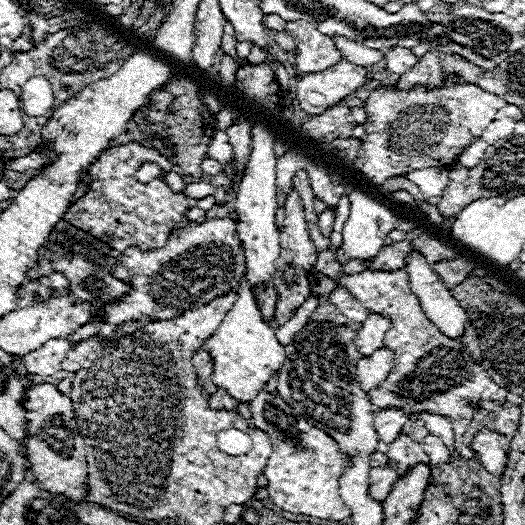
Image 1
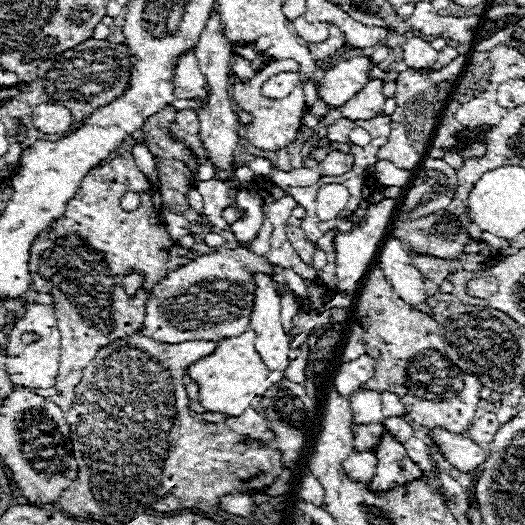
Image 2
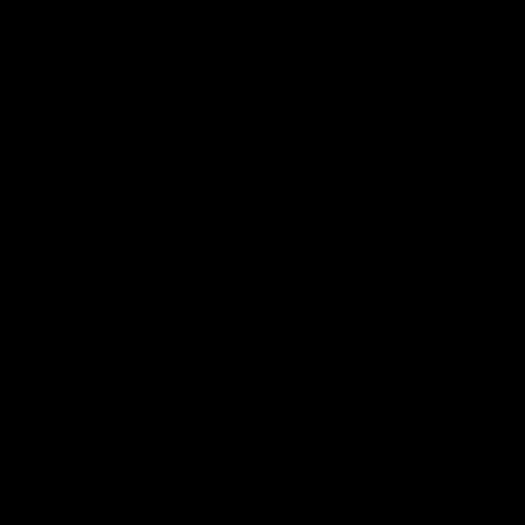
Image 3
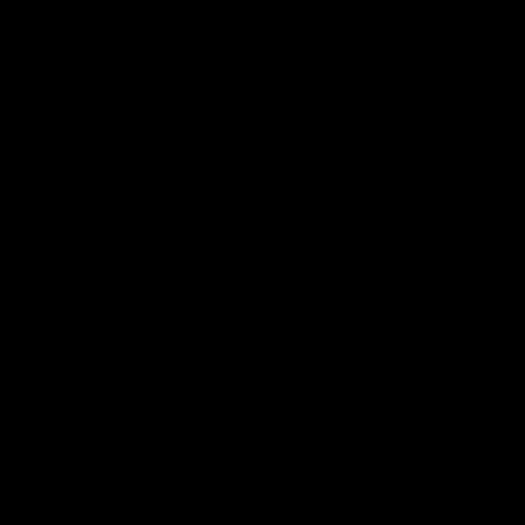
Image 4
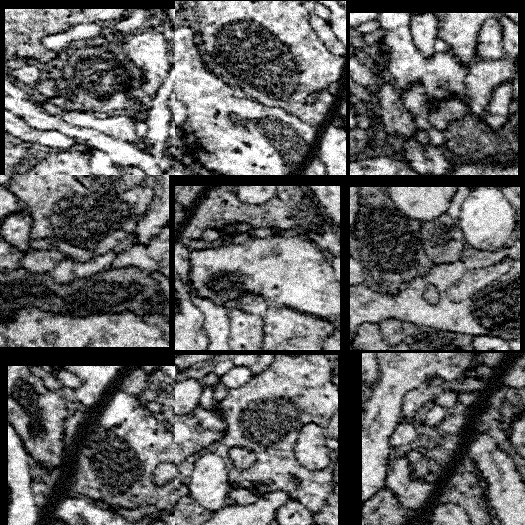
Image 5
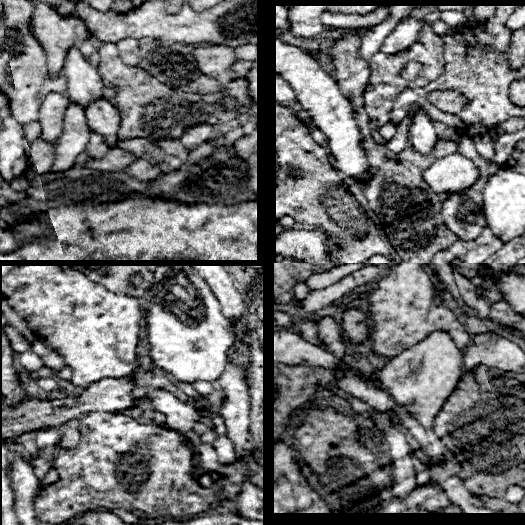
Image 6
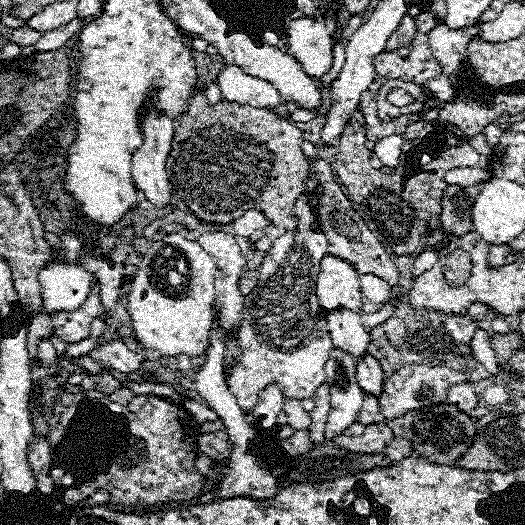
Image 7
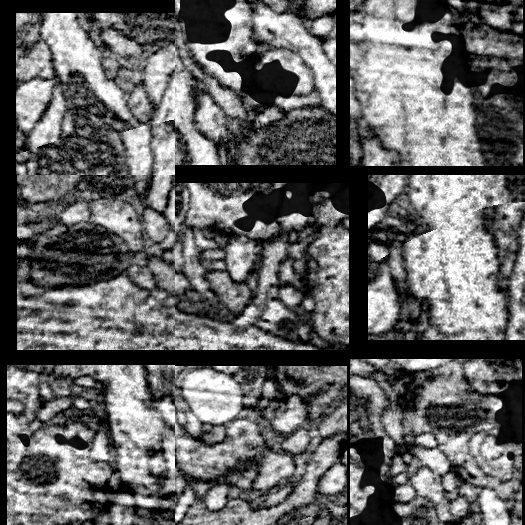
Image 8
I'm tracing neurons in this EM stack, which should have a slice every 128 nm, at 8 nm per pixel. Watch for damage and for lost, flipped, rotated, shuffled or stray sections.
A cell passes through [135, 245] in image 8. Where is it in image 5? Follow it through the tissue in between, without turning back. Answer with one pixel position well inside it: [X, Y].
[63, 209]

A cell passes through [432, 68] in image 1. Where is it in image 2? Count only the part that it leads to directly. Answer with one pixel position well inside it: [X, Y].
[447, 56]

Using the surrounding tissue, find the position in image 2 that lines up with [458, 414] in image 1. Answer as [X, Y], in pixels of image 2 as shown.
[439, 424]

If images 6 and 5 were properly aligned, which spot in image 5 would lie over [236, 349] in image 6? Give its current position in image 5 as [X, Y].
[205, 333]

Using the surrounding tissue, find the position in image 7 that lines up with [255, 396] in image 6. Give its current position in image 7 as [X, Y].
[249, 379]

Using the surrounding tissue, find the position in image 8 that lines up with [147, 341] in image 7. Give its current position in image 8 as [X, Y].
[380, 335]

